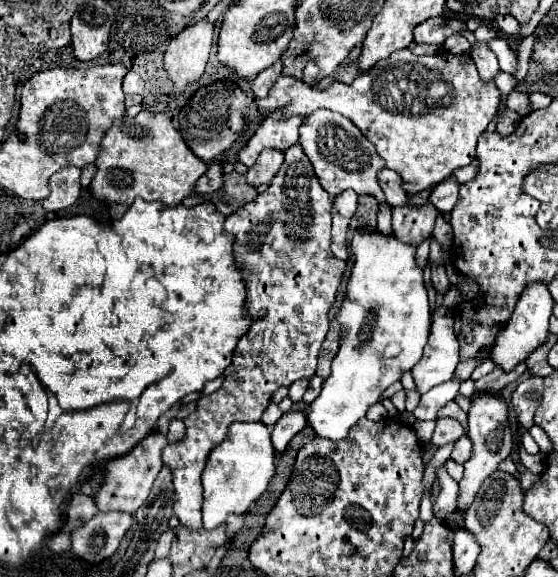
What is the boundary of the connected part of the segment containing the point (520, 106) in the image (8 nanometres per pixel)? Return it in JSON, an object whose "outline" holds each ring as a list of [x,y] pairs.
{"outline":[[[513,91],[509,97],[507,97],[507,107],[515,113],[519,113],[521,117],[529,115],[531,113],[531,103],[529,103],[529,95],[527,93],[521,93],[521,91]]]}

